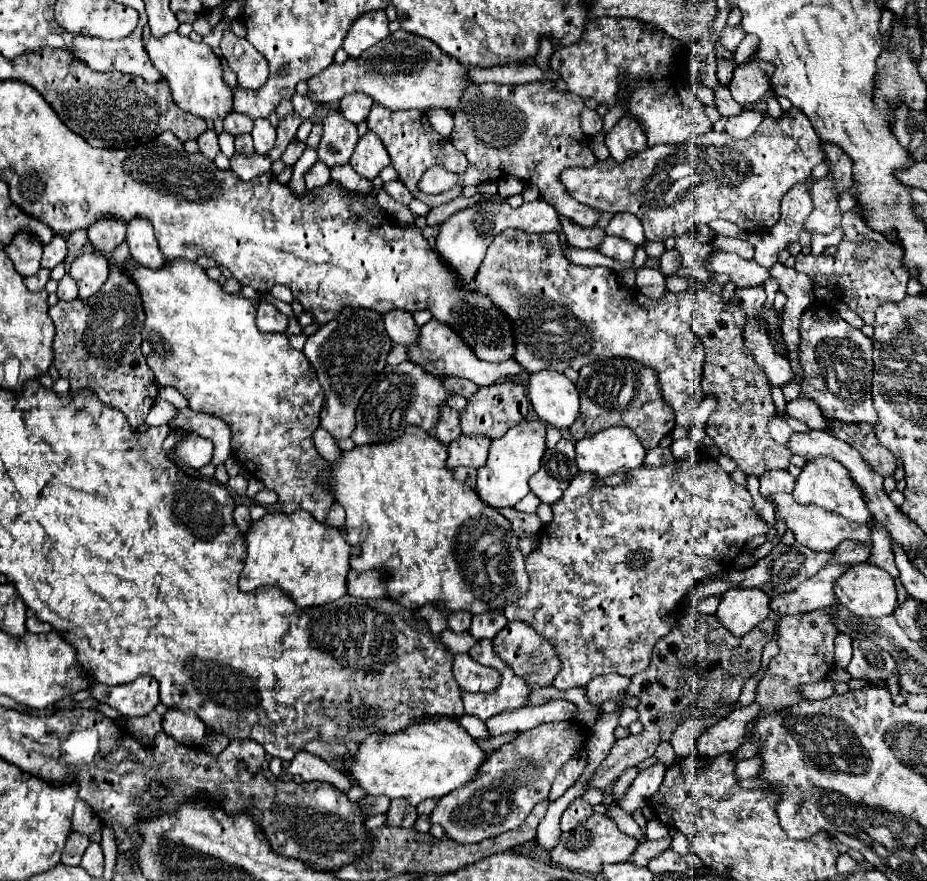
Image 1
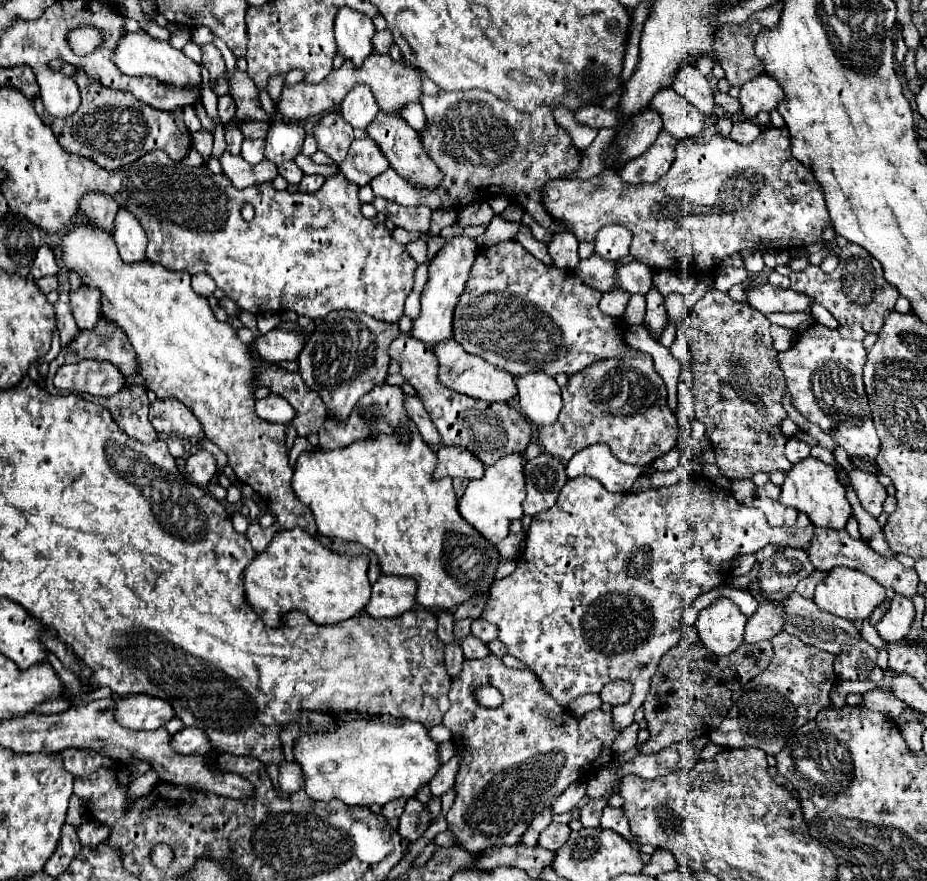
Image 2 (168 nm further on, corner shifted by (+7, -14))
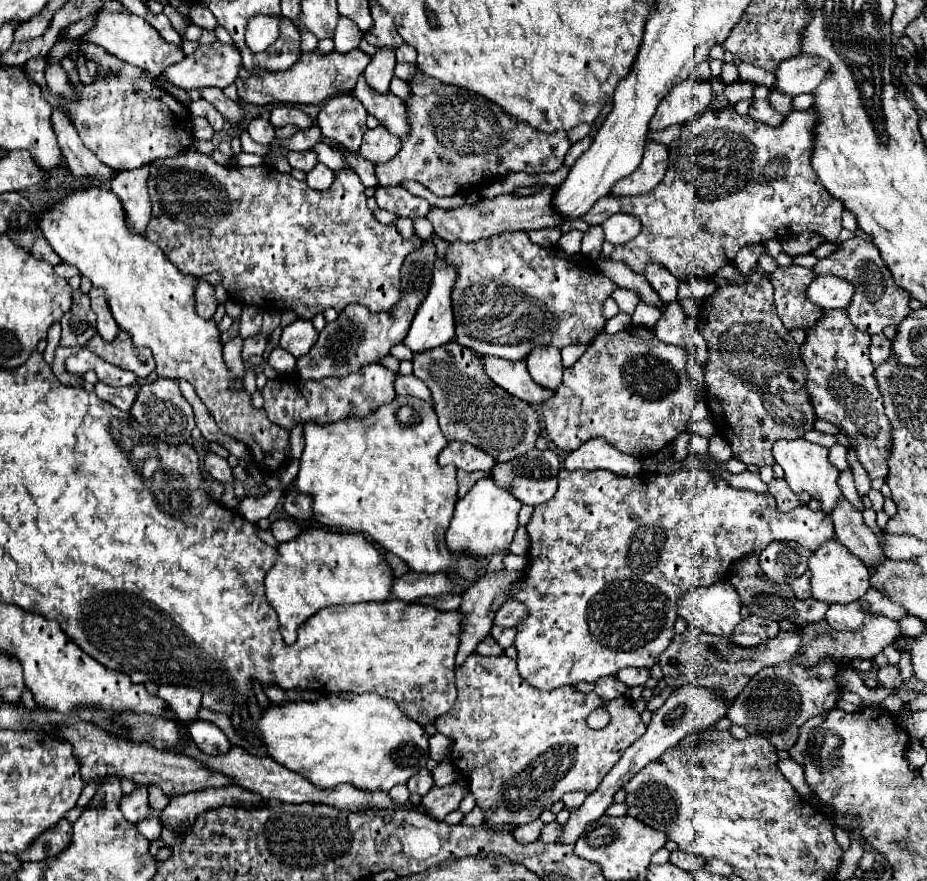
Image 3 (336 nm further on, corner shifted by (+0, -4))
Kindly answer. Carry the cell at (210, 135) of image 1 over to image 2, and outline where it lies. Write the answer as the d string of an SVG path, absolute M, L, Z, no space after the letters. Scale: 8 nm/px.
M201 129L191 135L193 137L193 149L197 149L205 159L211 157L211 147L213 147L213 135L207 129Z

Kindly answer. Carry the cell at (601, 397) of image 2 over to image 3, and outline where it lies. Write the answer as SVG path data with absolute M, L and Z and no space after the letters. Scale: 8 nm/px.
M630 325L622 333L600 333L586 353L568 369L554 397L542 403L542 417L548 439L562 451L576 451L592 437L606 437L618 451L648 459L670 445L682 431L686 431L690 409L694 405L694 391L686 375L686 349L660 341L652 329Z

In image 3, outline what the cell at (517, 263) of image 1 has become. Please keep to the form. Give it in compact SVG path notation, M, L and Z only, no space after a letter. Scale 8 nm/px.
M524 231L502 233L474 243L452 243L446 261L458 265L458 281L452 289L452 309L456 319L456 341L476 353L496 355L508 361L522 361L536 347L590 345L604 331L602 307L616 285L602 277L596 265L580 255L572 257L558 247L546 249L528 239Z

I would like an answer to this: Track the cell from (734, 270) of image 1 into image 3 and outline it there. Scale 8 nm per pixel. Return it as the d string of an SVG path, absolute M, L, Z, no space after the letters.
M824 275L816 277L808 287L806 287L806 297L820 309L834 309L834 307L846 307L848 301L852 299L852 285L848 285L840 277Z

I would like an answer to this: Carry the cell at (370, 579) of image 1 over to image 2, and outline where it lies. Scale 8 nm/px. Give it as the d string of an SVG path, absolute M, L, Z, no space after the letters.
M381 575L373 585L371 599L365 607L365 613L373 619L391 619L415 607L417 583L409 577L387 577Z

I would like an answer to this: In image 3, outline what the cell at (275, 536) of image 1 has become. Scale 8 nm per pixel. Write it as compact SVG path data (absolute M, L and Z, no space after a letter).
M306 529L300 537L278 545L278 557L266 573L266 597L280 621L286 645L296 643L296 629L318 609L330 605L352 605L360 601L386 601L390 597L392 569L378 547L362 533L330 529Z

